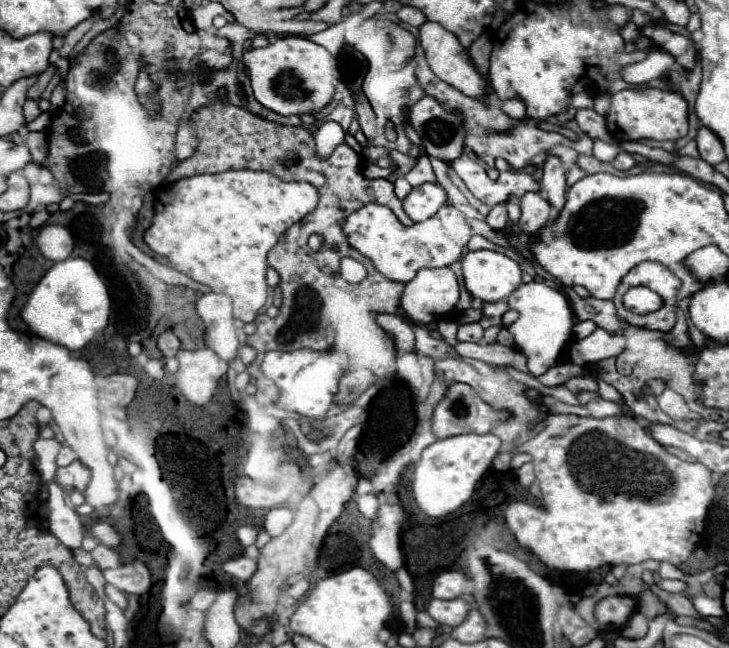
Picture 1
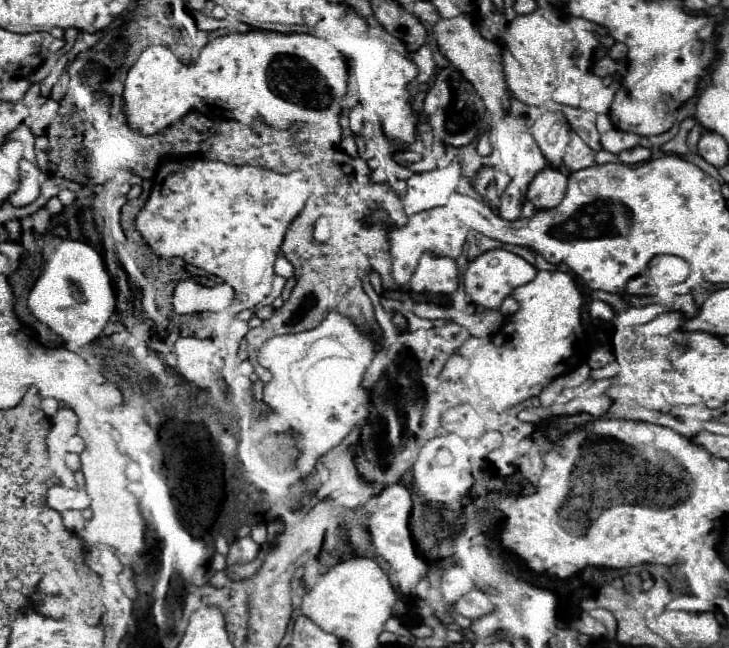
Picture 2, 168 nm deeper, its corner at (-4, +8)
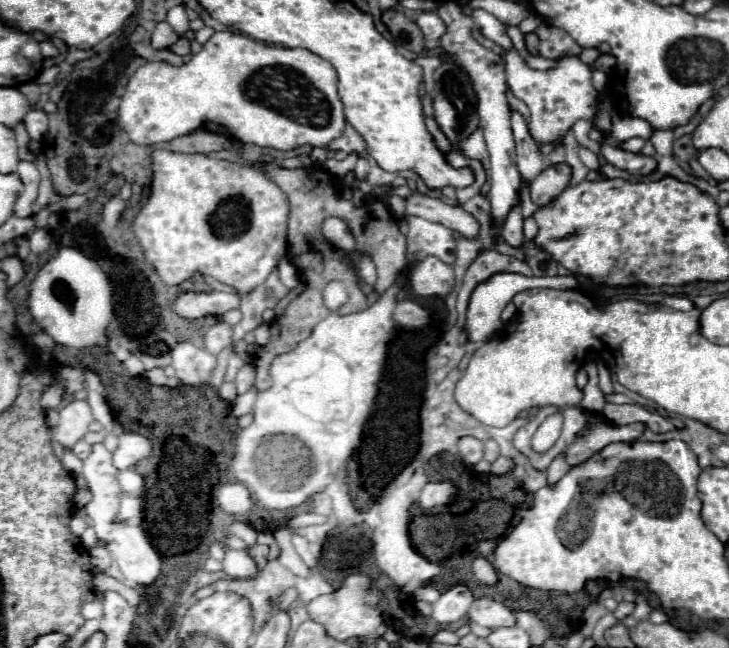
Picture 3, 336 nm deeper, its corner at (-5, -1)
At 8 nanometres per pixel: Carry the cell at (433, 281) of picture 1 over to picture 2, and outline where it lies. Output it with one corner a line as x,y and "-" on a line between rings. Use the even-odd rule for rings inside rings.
423,254
409,280
409,288
417,294
455,294
459,288
459,270
455,260

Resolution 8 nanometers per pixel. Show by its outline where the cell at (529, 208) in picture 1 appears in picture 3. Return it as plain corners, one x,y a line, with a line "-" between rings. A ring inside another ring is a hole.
566,163
546,167
532,183
530,183
530,197
538,207
548,205
552,197
558,197
570,183
572,169

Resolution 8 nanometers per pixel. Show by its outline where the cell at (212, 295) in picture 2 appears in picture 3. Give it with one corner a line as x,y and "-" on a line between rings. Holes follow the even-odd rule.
184,293
176,299
174,311
184,319
196,319
204,315
222,317
230,309
238,309
240,295
236,293

